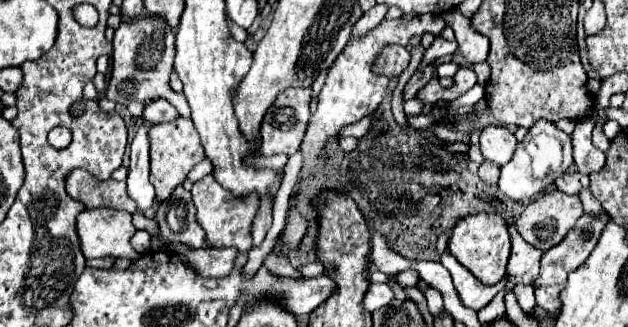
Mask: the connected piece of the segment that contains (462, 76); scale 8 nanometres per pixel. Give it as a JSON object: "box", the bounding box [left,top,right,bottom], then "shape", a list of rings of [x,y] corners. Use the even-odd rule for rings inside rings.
{"box":[451,67,477,97],"shape":[[[461,67],[461,69],[457,71],[457,75],[455,75],[455,85],[453,85],[451,89],[457,89],[457,91],[459,91],[457,97],[461,97],[461,95],[463,95],[465,91],[469,91],[475,83],[477,83],[475,71],[469,69],[469,67]]]}

